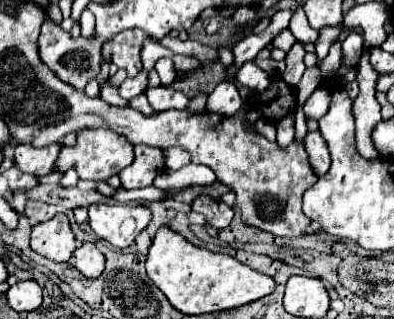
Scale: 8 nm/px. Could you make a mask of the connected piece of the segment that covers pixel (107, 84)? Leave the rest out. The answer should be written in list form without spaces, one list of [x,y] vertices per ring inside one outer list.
[[[107,78],[103,84],[101,84],[101,94],[99,94],[105,102],[113,104],[113,106],[127,106],[127,100],[123,100],[119,94],[117,94],[117,88],[111,84],[111,80]]]

